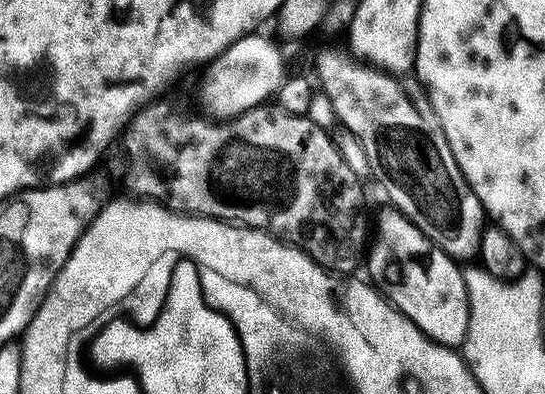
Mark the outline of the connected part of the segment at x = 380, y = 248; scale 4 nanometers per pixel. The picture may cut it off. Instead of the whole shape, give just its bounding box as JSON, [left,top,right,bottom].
[368,205,470,348]

